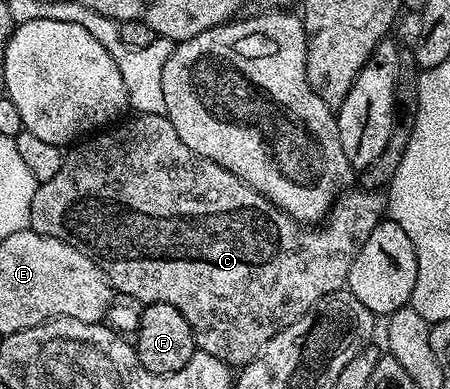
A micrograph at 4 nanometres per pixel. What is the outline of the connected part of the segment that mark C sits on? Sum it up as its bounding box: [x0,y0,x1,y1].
[28,113,385,369]

